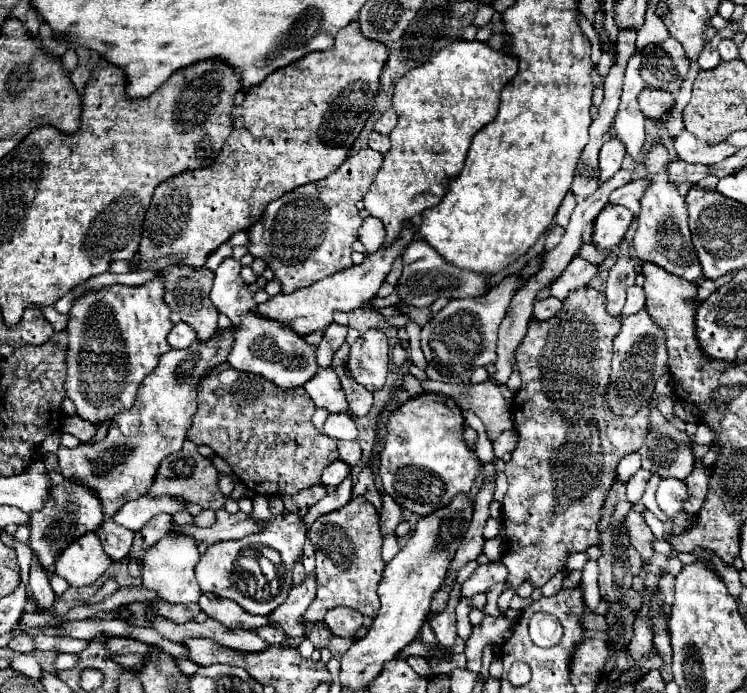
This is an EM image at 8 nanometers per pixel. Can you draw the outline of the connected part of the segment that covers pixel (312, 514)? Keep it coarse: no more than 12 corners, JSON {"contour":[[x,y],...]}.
{"contour":[[350,472],[341,486],[329,492],[323,500],[311,506],[305,526],[319,514],[341,508],[351,496],[353,486]]}

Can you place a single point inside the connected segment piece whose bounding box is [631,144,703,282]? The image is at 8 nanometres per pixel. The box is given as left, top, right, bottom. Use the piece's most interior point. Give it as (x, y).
(663, 236)

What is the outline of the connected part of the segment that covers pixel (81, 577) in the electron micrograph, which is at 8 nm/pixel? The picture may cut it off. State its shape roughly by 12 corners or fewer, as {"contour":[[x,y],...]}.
{"contour":[[87,532],[55,558],[71,586],[93,584],[111,558]]}

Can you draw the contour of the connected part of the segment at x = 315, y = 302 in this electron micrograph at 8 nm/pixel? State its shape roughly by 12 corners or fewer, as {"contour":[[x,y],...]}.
{"contour":[[415,236],[253,312],[299,336],[325,330],[335,310],[363,306]]}

